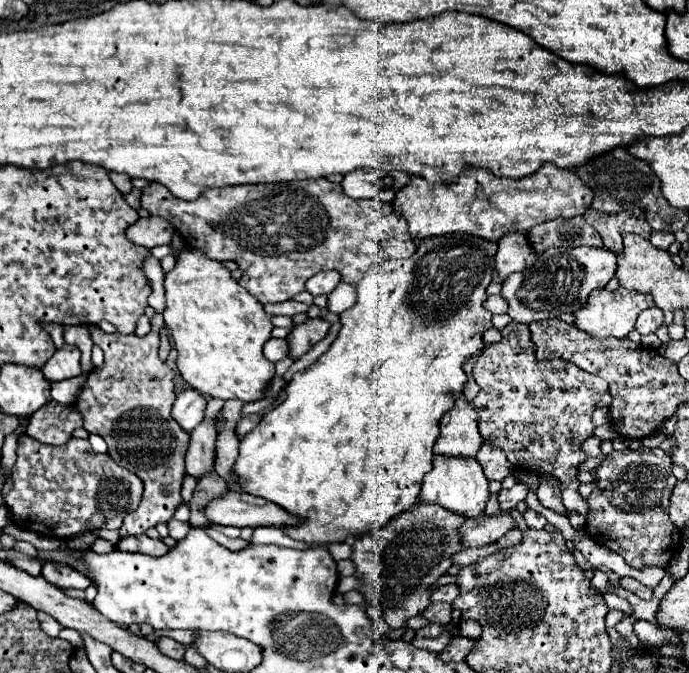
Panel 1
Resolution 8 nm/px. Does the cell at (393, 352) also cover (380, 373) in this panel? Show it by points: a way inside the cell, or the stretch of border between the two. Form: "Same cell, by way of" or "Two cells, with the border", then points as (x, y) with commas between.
Same cell, by way of (396, 366)

